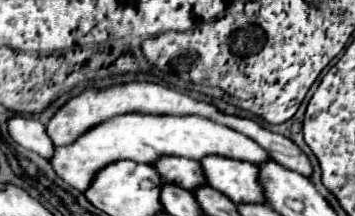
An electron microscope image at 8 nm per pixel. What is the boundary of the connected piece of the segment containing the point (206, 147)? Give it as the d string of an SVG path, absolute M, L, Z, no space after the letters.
M114 115L114 119L106 119L98 127L92 127L82 137L66 147L54 147L54 155L50 159L56 175L64 179L78 191L86 191L98 169L108 163L130 159L138 163L154 163L162 155L180 155L194 161L200 161L206 155L224 155L230 159L250 161L254 165L262 165L270 155L246 135L214 123L212 119L198 115Z

